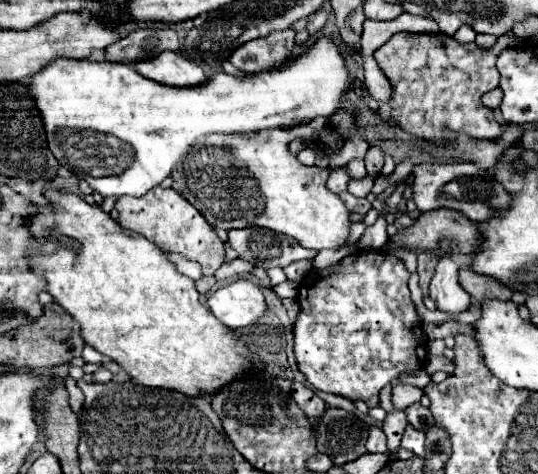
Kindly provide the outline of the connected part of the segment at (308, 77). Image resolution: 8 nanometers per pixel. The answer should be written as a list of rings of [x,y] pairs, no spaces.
[[[319,38],[297,60],[287,62],[283,68],[259,72],[259,76],[235,78],[225,72],[215,74],[199,88],[167,88],[143,78],[133,66],[119,62],[91,62],[57,58],[35,72],[27,84],[37,110],[43,118],[49,148],[57,162],[69,172],[83,178],[101,196],[143,196],[159,186],[179,156],[187,154],[197,136],[205,134],[235,134],[257,132],[265,128],[293,126],[295,120],[313,120],[317,116],[331,116],[343,96],[343,86],[353,82],[345,58],[329,38]]]

